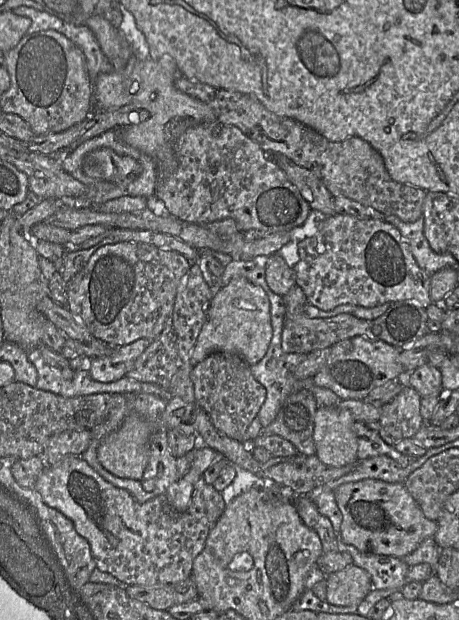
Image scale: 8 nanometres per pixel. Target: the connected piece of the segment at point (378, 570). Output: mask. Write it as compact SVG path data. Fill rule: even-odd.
M340 532L336 534L336 538L339 552L349 553L353 565L364 569L369 574L374 589L401 590L408 583L406 576L409 566L400 558L362 553L354 546L346 544Z

